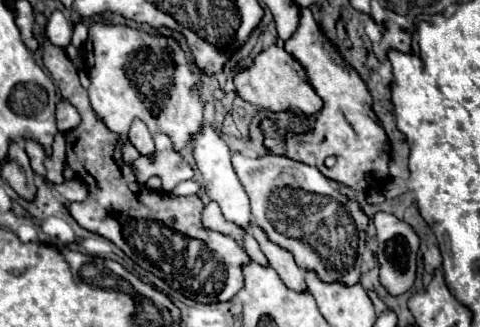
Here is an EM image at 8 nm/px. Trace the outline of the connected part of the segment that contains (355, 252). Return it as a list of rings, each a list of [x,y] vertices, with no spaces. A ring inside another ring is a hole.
[[[235,153],[233,167],[251,199],[253,221],[265,231],[271,243],[289,251],[301,269],[313,271],[323,283],[343,283],[349,287],[359,283],[361,263],[363,263],[361,249],[367,243],[369,217],[359,209],[357,201],[351,201],[337,187],[333,187],[331,181],[317,167],[287,159],[287,157],[263,155],[263,157],[251,159],[241,153]]]

